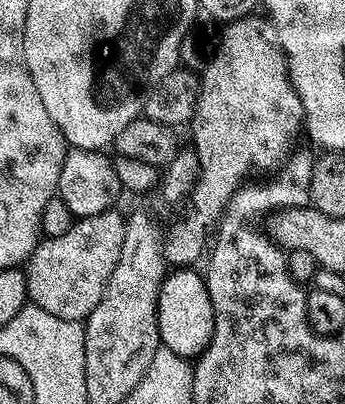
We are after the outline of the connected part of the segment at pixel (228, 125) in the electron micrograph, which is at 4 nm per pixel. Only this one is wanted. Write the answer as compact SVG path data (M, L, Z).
M248 19L234 20L226 23L221 32L221 41L217 44L217 52L210 55L199 76L201 93L197 99L197 112L193 115L193 142L201 165L201 175L193 186L191 200L197 203L197 213L189 222L177 224L163 236L165 259L173 266L193 266L207 248L211 233L218 227L219 221L226 215L231 201L242 187L245 175L249 172L253 160L265 156L268 152L277 152L302 127L305 111L301 99L289 81L289 68L285 65L285 57L280 48L268 35L264 36L257 28L249 25Z

